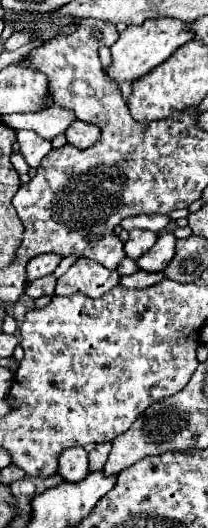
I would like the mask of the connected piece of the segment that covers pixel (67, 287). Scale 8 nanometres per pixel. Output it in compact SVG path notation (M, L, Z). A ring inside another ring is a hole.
M77 259L65 275L57 279L55 295L75 295L83 293L87 297L101 297L115 285L119 285L121 275L103 267L93 259Z

